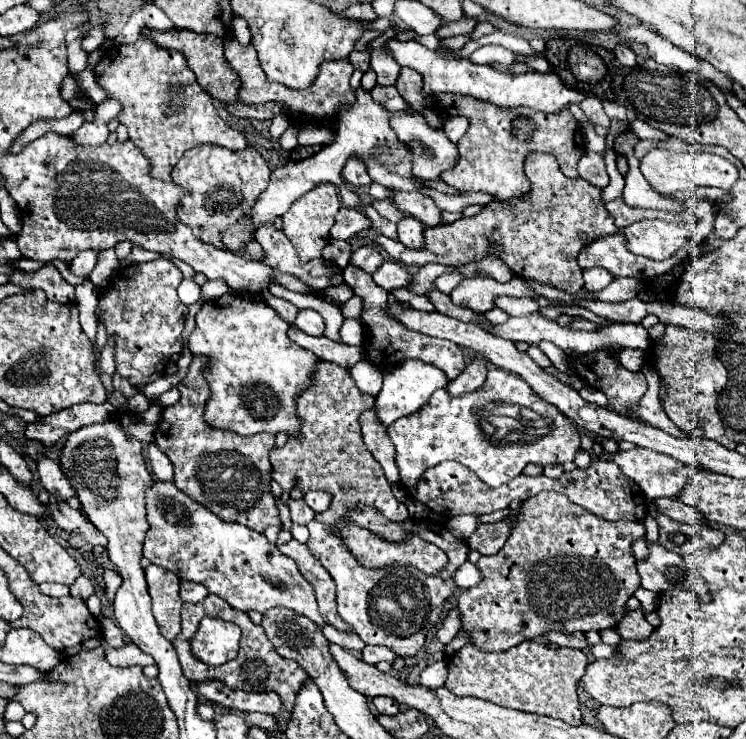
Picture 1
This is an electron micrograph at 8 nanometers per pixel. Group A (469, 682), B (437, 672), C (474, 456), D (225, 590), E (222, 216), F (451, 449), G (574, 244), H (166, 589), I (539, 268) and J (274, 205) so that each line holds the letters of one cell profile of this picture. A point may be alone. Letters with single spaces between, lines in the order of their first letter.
A
B
C F
D
E
G I
H
J

